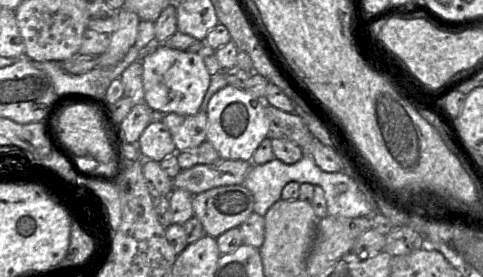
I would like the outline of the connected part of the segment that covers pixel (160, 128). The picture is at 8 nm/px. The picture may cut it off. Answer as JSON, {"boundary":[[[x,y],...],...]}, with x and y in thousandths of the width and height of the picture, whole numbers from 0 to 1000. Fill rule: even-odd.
{"boundary":[[[313,440],[286,505],[294,563],[331,588],[344,567],[366,552],[348,458],[335,440]]]}

